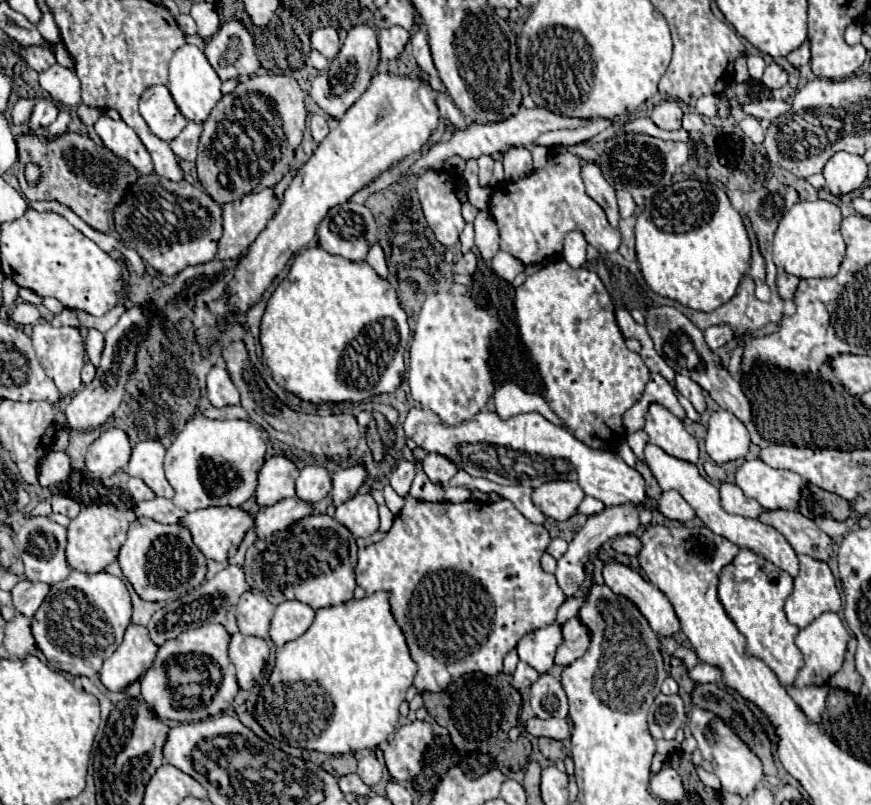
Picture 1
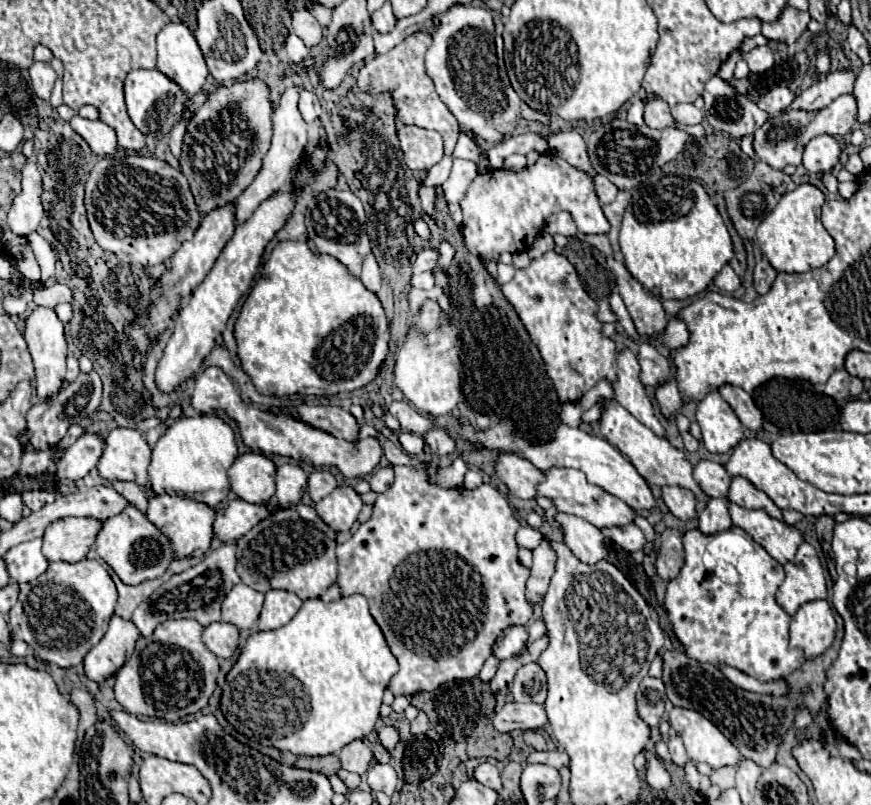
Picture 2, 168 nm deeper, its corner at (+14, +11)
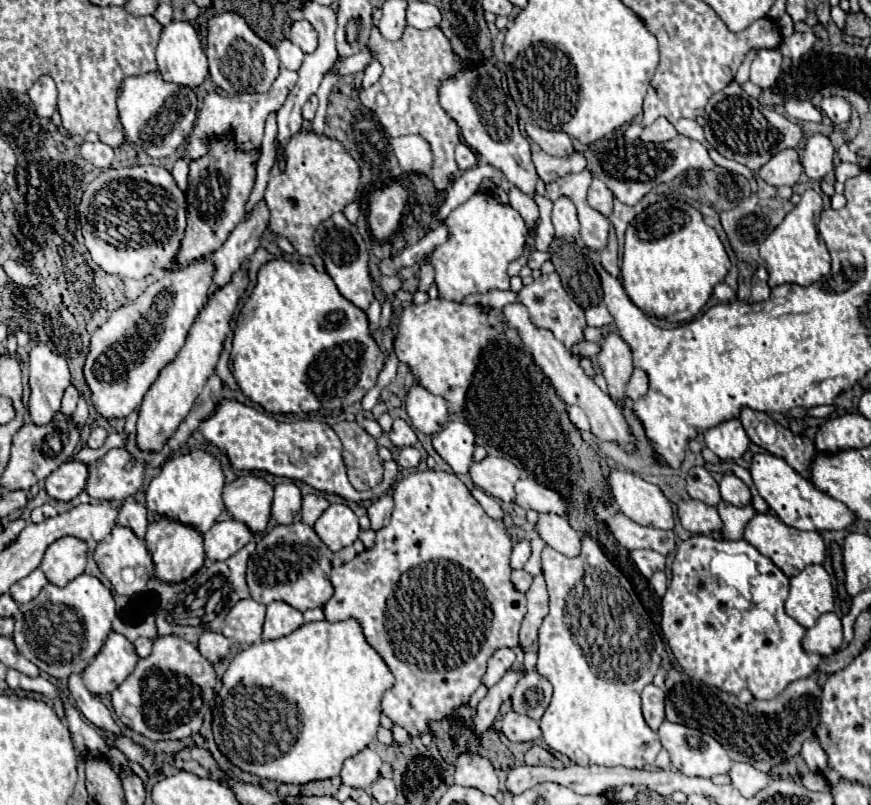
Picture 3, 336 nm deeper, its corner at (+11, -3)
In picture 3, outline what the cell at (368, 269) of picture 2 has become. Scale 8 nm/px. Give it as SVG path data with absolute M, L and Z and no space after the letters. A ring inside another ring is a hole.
M374 299L374 301L370 303L370 309L366 311L366 313L368 313L368 319L370 319L370 329L372 329L372 331L376 331L378 325L380 325L380 311L382 311L382 305L380 305L378 299Z

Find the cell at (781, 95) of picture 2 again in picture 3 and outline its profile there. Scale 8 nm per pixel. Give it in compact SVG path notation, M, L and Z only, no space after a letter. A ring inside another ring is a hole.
M790 99L784 103L784 109L786 113L792 117L792 119L800 119L800 121L822 121L822 113L816 111L816 107L808 101L800 101L800 99Z

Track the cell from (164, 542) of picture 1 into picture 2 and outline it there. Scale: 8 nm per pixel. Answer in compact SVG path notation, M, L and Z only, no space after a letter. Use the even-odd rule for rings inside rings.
M131 505L125 507L119 515L103 521L103 527L95 539L95 551L127 585L139 585L145 579L159 577L173 561L173 551L165 535L151 521L147 521L145 513L133 509Z

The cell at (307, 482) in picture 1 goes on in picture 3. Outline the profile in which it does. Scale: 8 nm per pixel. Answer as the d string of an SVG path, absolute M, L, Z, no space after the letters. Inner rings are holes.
M280 483L274 487L274 503L272 503L272 517L278 523L292 523L302 509L302 493L300 489L290 483Z

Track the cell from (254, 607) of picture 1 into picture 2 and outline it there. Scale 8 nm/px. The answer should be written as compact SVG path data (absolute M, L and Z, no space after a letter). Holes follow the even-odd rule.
M239 583L235 585L223 601L223 621L235 625L237 629L251 629L261 613L263 593Z

